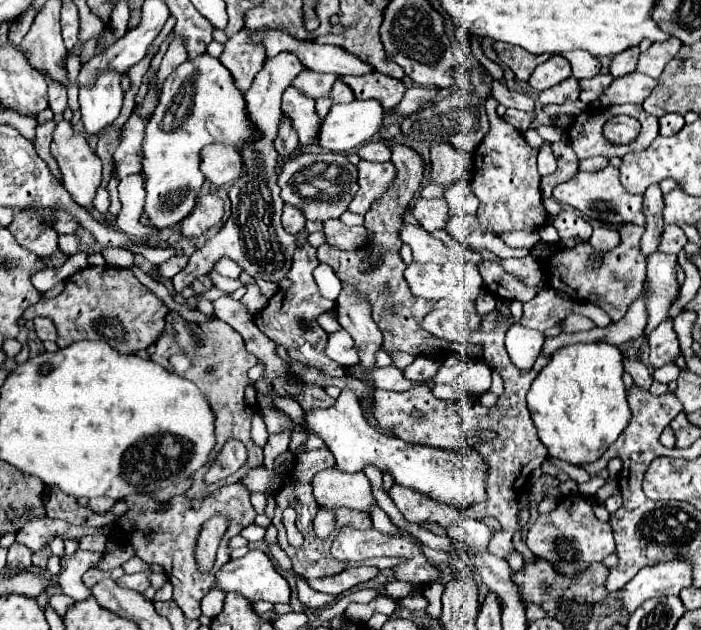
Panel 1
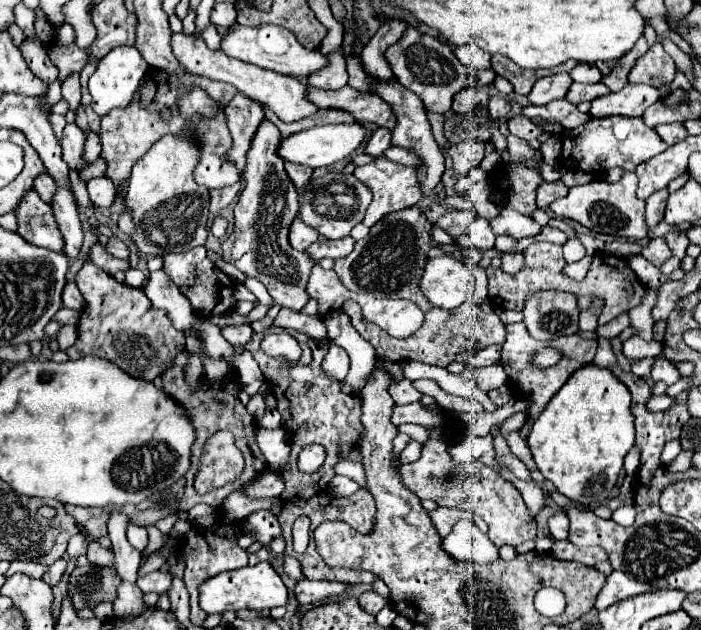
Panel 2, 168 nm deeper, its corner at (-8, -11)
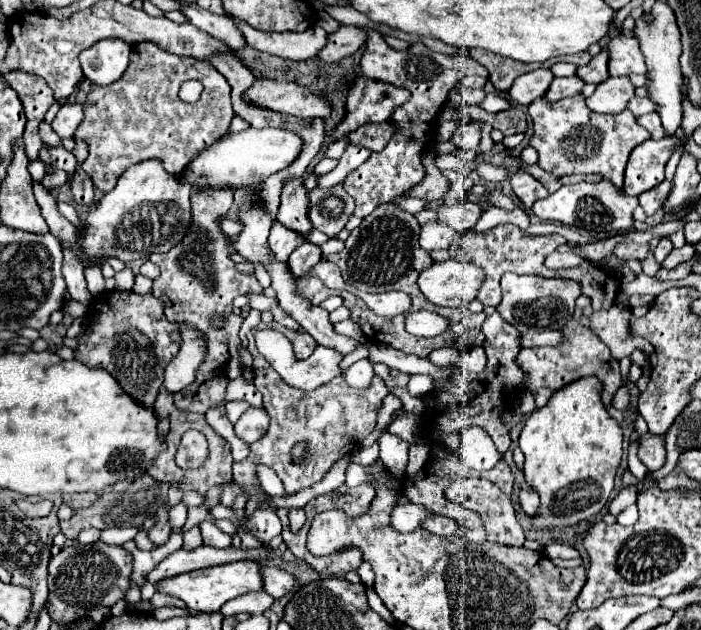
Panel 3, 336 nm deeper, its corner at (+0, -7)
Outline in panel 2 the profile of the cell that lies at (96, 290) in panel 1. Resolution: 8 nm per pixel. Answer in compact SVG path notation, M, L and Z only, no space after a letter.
M85 259L81 271L75 277L75 283L83 293L87 307L79 317L79 337L75 345L67 349L69 359L75 361L93 355L115 363L131 377L153 383L155 377L163 375L173 365L177 351L185 349L185 335L171 325L171 319L163 309L155 309L151 305L143 289L133 289L125 283L117 283L89 259Z

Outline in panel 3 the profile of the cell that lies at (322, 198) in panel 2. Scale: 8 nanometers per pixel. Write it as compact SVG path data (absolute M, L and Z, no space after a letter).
M343 185L331 189L315 187L309 197L309 219L313 227L323 231L327 237L335 237L353 215L353 197L343 189Z

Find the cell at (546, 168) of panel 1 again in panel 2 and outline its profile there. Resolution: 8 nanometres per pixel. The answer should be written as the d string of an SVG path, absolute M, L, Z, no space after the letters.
M547 137L541 141L539 153L543 155L543 161L549 165L557 165L559 157L561 157L561 139L559 137Z

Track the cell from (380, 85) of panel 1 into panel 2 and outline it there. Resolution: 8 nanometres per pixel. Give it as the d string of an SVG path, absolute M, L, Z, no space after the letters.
M349 85L325 91L317 87L307 87L307 101L311 101L317 109L341 109L355 117L355 121L375 123L383 129L393 129L395 119L391 107L375 93L359 93Z

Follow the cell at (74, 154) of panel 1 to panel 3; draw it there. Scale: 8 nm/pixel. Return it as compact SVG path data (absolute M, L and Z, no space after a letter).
M73 103L73 105L63 105L61 107L61 111L53 119L51 127L61 139L67 139L67 137L73 137L75 129L79 127L81 121L83 121L83 105Z

